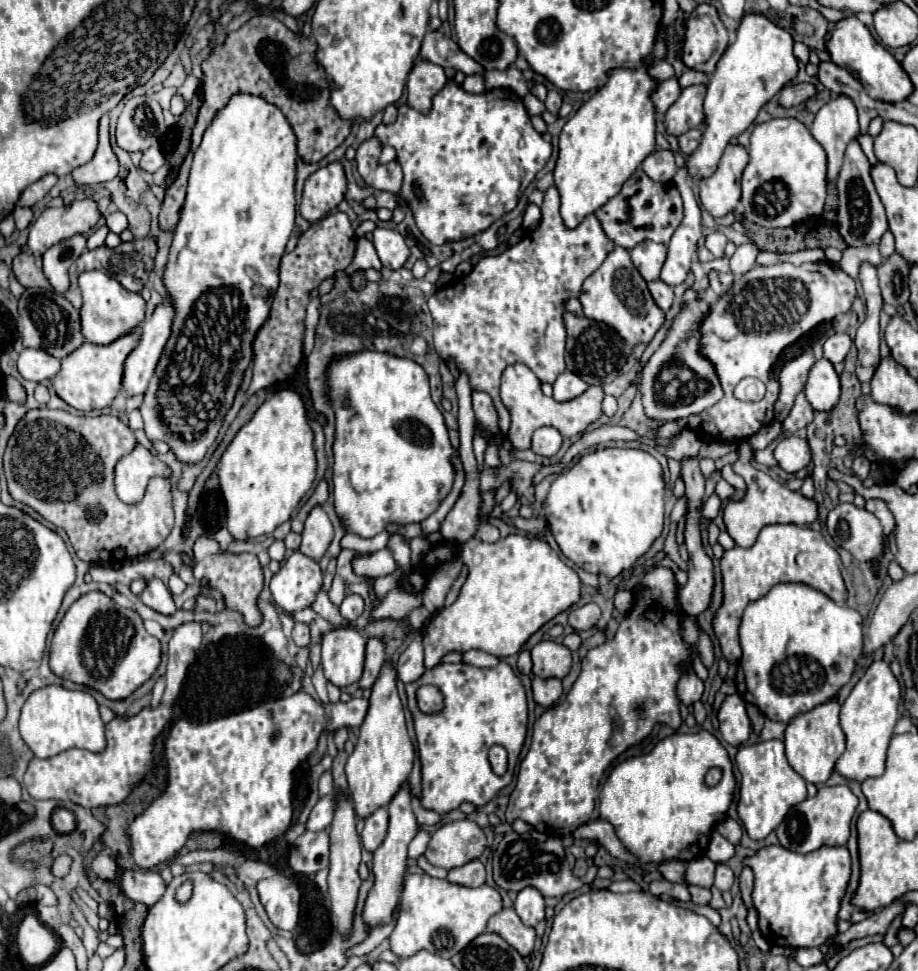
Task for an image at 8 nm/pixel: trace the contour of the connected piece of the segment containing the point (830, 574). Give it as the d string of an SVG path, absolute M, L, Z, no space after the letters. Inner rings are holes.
M794 523L766 525L752 547L748 549L734 547L730 551L724 551L720 569L724 579L724 603L714 615L714 633L720 641L724 657L732 663L736 663L742 657L738 627L740 627L744 607L750 601L764 597L774 585L806 583L822 591L824 595L828 595L838 605L846 605L848 593L840 575L840 555L836 553L834 547L826 543L826 539L818 531L810 527L800 527Z

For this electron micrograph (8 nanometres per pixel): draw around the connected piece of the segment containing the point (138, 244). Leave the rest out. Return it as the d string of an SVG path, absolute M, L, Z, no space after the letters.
M150 237L144 239L134 239L132 243L122 243L116 249L108 249L108 247L98 247L94 251L86 251L82 253L70 267L70 303L80 309L82 307L82 297L80 297L80 289L78 289L78 275L82 271L88 269L100 269L100 271L108 271L112 277L116 277L126 289L130 291L140 291L154 267L154 257L156 257L156 245Z

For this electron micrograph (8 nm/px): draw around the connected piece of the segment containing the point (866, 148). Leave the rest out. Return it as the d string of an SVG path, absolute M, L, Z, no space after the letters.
M860 135L858 137L858 143L860 143L860 147L862 147L862 151L866 153L866 157L868 157L868 161L872 163L872 165L876 165L878 161L876 161L876 155L874 155L874 151L872 151L872 137L870 135Z

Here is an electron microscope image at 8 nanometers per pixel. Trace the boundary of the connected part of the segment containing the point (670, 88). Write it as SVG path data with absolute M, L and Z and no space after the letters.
M672 77L668 81L662 81L658 85L656 93L652 95L652 101L656 105L656 113L658 115L664 115L666 109L680 97L680 93L682 93L682 87L680 87L680 83L678 83L676 77Z

